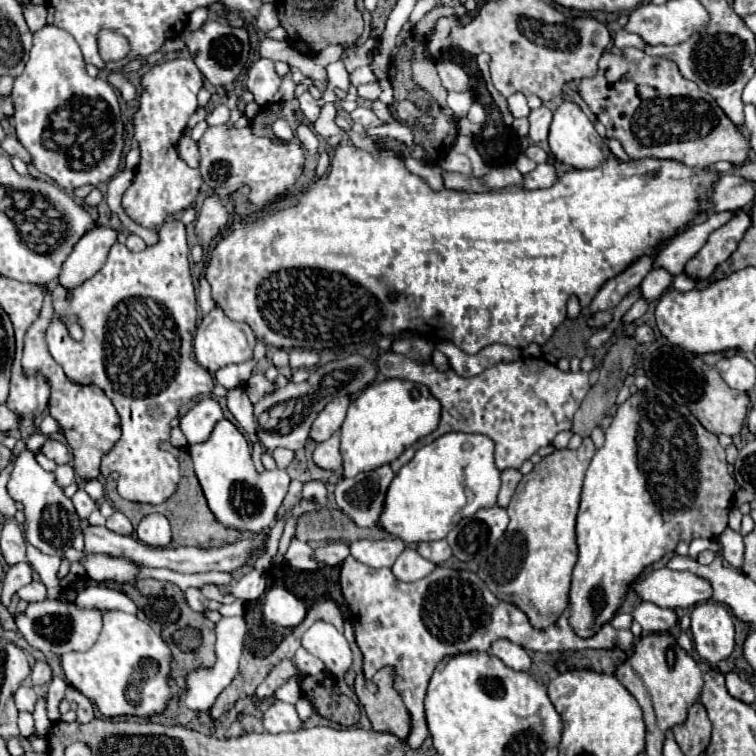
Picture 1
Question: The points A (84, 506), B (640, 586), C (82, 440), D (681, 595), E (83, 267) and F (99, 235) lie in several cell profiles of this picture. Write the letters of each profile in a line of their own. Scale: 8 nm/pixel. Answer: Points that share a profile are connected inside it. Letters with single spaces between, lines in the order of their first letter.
A
B D
C
E F

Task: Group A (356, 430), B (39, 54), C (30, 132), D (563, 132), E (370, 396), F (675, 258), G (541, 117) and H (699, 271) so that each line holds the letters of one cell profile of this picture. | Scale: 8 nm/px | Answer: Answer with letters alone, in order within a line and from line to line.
A E
B C
D
F
G
H

